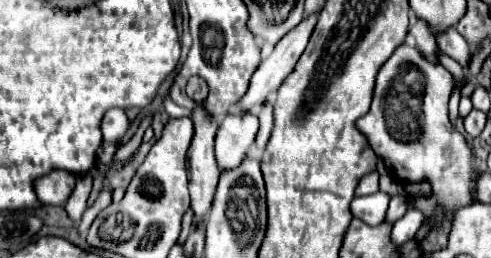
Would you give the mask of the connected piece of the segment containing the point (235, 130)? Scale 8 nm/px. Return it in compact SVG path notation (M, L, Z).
M228 114L216 132L216 162L220 170L238 168L248 156L258 132L258 118L254 114Z

